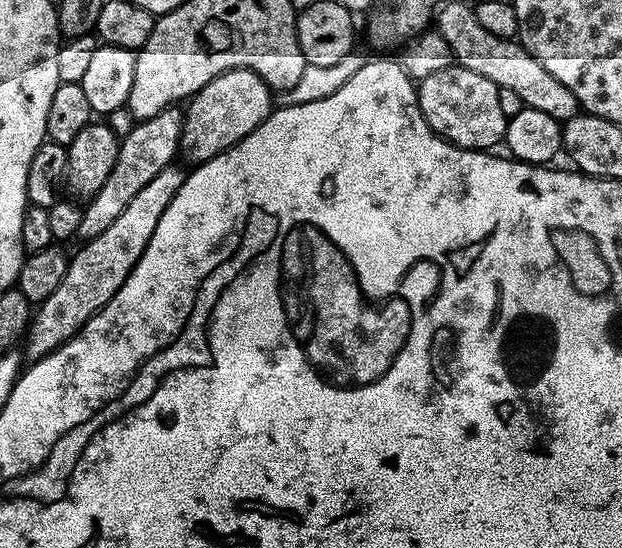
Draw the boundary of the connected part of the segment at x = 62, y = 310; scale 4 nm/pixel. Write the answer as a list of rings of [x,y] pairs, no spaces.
[[[170,166],[159,170],[139,194],[127,205],[127,210],[111,222],[111,227],[103,230],[99,238],[84,241],[81,249],[70,255],[67,274],[63,274],[63,282],[59,282],[55,294],[36,305],[32,313],[27,333],[23,338],[23,356],[26,361],[41,360],[51,354],[59,346],[63,346],[80,330],[100,308],[107,306],[111,298],[123,286],[123,282],[131,274],[131,270],[139,262],[143,250],[147,250],[147,242],[151,242],[151,234],[155,234],[155,226],[159,226],[159,218],[163,218],[163,210],[171,206],[171,198],[179,194],[179,186],[183,186],[187,175],[186,169]]]

